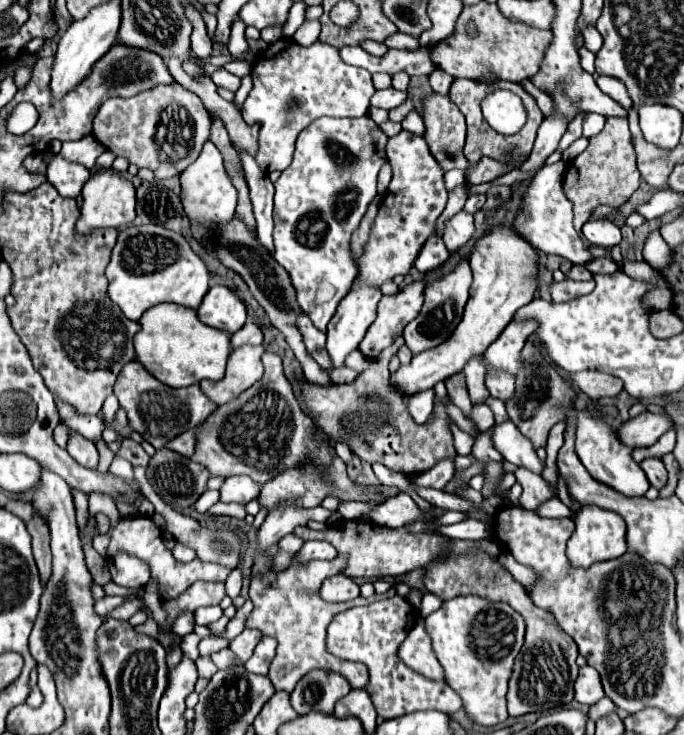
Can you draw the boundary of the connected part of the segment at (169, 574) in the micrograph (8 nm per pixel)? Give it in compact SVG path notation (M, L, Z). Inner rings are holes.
M133 517L133 519L119 519L115 527L109 529L109 547L107 547L107 555L115 557L117 553L129 553L133 557L139 557L141 561L145 561L151 569L151 581L157 583L159 587L159 595L163 601L173 601L177 599L193 581L197 579L205 579L205 581L219 581L223 583L229 573L233 571L233 567L225 567L219 563L211 563L211 561L201 561L201 559L193 559L191 563L181 563L173 557L173 553L165 547L163 539L161 539L161 529L149 519L149 517Z

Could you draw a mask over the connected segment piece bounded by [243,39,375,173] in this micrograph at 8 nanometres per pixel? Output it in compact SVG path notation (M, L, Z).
M279 39L257 55L252 68L253 89L243 103L243 117L247 125L259 125L259 149L255 161L263 173L283 171L293 161L295 141L299 133L319 117L363 117L369 113L369 99L375 93L371 73L361 67L347 65L339 59L339 49L315 41L309 47L297 45L293 39Z

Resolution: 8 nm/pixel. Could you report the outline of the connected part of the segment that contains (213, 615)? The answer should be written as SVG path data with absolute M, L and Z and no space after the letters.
M206 606L200 607L195 611L195 623L201 626L208 626L209 624L217 621L223 615L223 610L220 606Z

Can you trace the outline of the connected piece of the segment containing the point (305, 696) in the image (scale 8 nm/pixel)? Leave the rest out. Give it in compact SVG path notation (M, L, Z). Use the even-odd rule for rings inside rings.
M313 669L295 685L291 693L291 705L299 715L309 711L333 713L333 705L349 691L351 685L341 673Z

